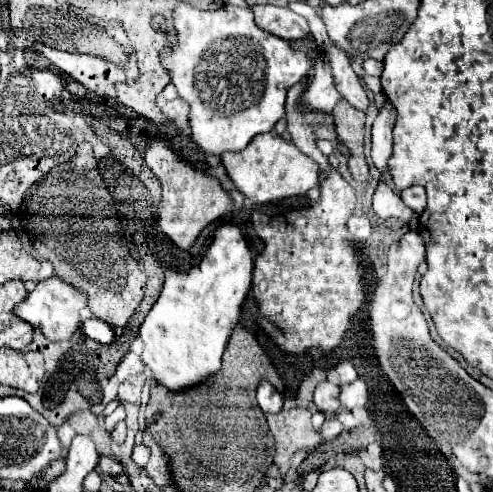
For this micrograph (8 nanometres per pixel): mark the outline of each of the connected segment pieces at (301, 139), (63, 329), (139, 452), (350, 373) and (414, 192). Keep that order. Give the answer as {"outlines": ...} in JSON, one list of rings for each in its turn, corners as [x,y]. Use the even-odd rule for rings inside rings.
{"outlines":[[[[299,83],[287,93],[287,131],[291,133],[291,141],[319,165],[319,173],[323,175],[319,177],[321,197],[317,203],[311,203],[311,207],[281,213],[284,215],[270,216],[255,211],[250,217],[255,233],[265,243],[265,249],[255,259],[251,285],[259,307],[257,323],[273,343],[295,357],[303,357],[311,353],[311,349],[329,353],[341,345],[351,327],[351,319],[365,303],[360,255],[367,251],[363,241],[347,233],[347,219],[355,211],[355,191],[315,145],[317,135],[305,123],[303,111],[299,109],[303,89]],[[283,273],[285,279],[281,279]]],[[[51,277],[45,281],[39,281],[37,287],[15,307],[15,315],[23,321],[27,321],[33,329],[39,329],[47,339],[55,341],[67,341],[71,339],[79,329],[79,313],[81,307],[87,305],[87,295],[75,289],[73,285],[67,285],[59,277]],[[73,329],[73,333],[71,333]]],[[[137,445],[137,447],[133,449],[133,453],[131,453],[131,459],[133,459],[133,463],[137,463],[139,467],[145,467],[147,461],[149,461],[149,447]]],[[[349,361],[339,363],[335,369],[337,369],[339,377],[341,377],[341,383],[353,383],[357,379],[357,371],[355,371],[355,367]]],[[[413,185],[413,187],[403,189],[401,192],[401,199],[409,208],[419,214],[421,214],[421,211],[425,209],[425,205],[427,205],[425,189],[419,187],[419,185]]]]}

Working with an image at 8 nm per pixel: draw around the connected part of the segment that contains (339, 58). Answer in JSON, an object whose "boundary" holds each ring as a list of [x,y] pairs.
{"boundary":[[[331,47],[327,51],[331,67],[333,67],[333,77],[335,77],[335,85],[337,91],[341,93],[343,99],[347,99],[353,107],[365,111],[369,105],[369,99],[361,87],[361,79],[357,77],[357,73],[351,67],[351,59],[339,49],[339,47]]]}

